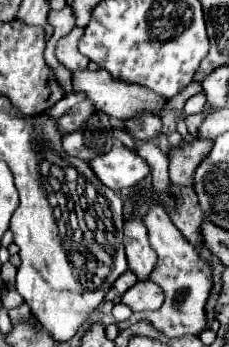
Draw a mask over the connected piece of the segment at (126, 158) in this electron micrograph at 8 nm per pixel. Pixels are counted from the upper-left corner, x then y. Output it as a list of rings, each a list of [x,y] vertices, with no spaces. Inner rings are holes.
[[[114,146],[108,154],[94,158],[90,166],[102,184],[112,190],[132,188],[150,174],[150,164],[124,146]]]

